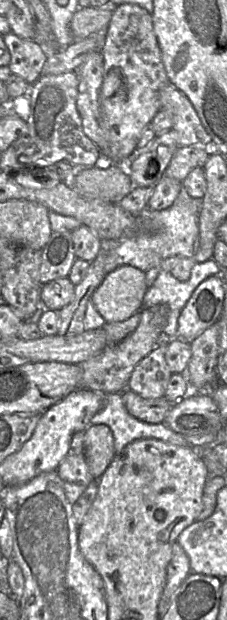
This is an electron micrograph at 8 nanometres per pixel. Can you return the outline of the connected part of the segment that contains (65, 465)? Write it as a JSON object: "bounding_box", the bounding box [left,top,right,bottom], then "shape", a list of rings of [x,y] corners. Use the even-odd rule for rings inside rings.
{"bounding_box":[57,432,94,486],"shape":[[[79,432],[73,436],[69,451],[60,462],[57,472],[66,482],[88,486],[94,478],[88,470],[85,459],[84,435],[85,432]]]}

